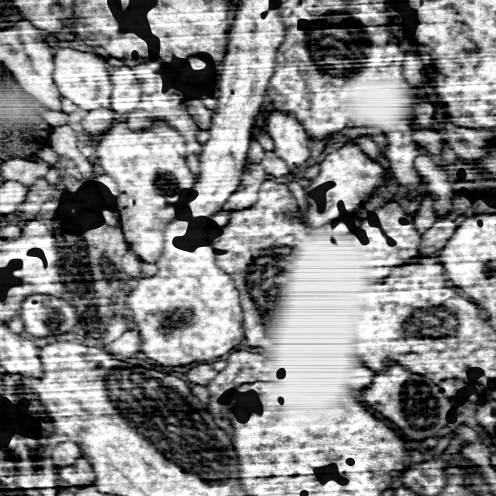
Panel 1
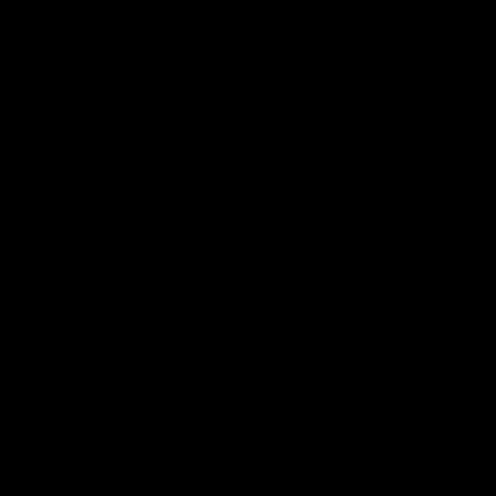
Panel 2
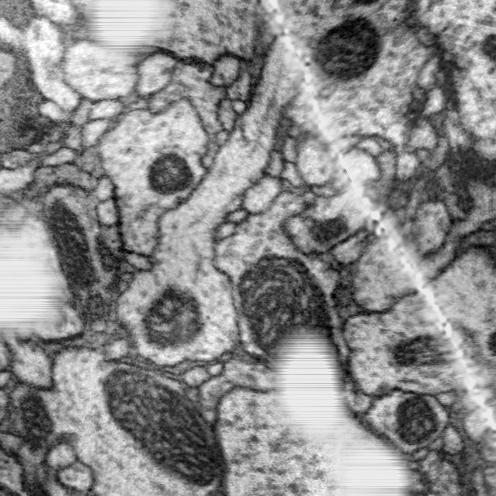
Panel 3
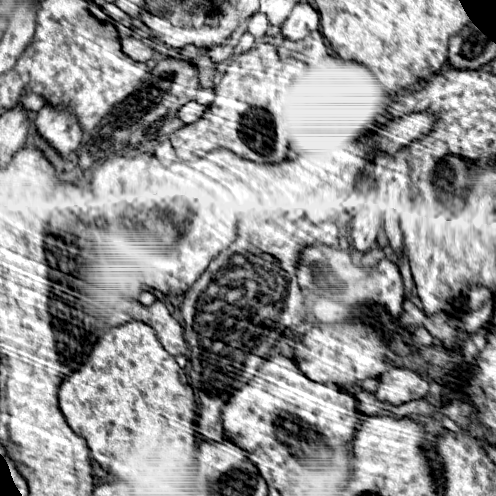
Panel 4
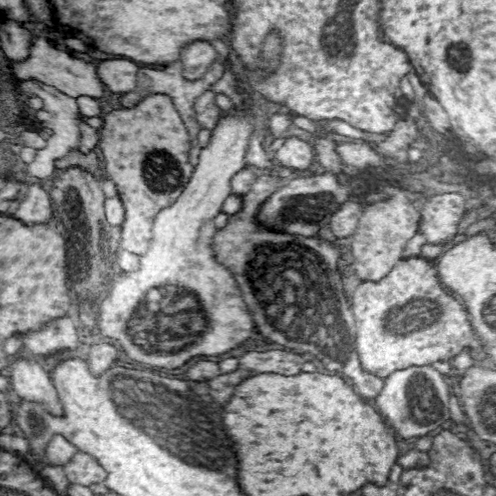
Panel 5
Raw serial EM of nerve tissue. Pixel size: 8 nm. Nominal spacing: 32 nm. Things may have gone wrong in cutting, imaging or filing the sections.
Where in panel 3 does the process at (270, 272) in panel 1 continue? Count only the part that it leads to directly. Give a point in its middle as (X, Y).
(289, 321)

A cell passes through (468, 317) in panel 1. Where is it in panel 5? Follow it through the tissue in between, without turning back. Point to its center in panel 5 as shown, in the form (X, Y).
(405, 319)

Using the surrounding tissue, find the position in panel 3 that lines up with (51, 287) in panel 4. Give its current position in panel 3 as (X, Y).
(146, 442)

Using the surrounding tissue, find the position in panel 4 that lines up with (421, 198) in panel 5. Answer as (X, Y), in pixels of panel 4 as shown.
(397, 362)

